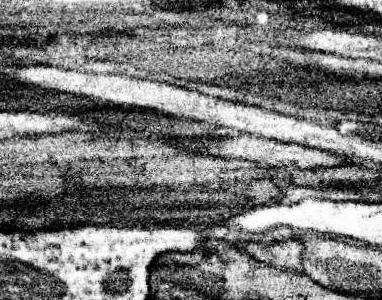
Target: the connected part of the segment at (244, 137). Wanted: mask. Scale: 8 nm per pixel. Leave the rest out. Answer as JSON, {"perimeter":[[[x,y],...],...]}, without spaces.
{"perimeter":[[[239,133],[227,139],[219,139],[219,141],[195,141],[195,145],[209,145],[209,153],[211,155],[225,155],[225,157],[239,157],[239,159],[249,159],[249,161],[257,161],[263,167],[285,167],[289,163],[299,165],[299,169],[303,171],[313,171],[319,167],[347,167],[351,165],[349,157],[337,155],[337,153],[329,153],[323,149],[307,149],[305,145],[297,145],[297,143],[281,143],[275,139],[261,139],[261,137],[253,137],[249,133]]]}

